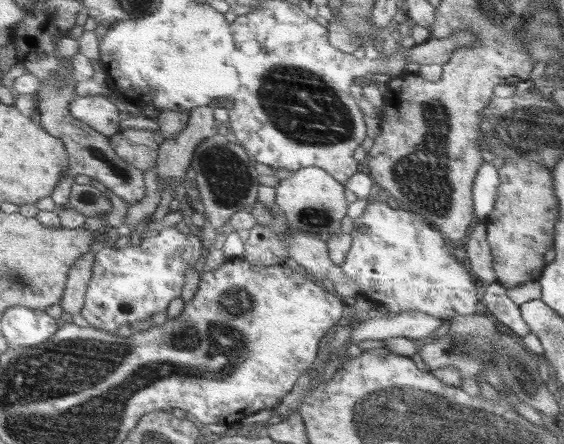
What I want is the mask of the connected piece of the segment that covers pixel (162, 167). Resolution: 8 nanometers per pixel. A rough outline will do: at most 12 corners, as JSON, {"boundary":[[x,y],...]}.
{"boundary":[[213,105],[195,107],[187,126],[163,138],[157,168],[164,188],[187,174],[199,143],[218,134]]}

